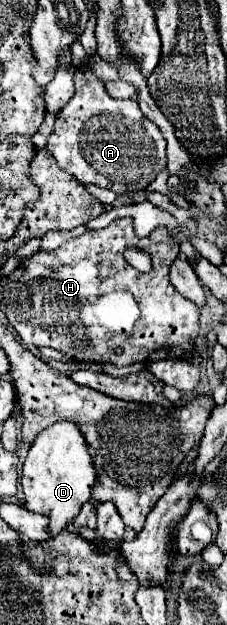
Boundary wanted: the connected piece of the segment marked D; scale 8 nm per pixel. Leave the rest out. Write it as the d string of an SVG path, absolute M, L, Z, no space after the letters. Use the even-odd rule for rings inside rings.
M59 421L37 435L23 463L21 485L25 493L25 509L45 515L49 519L47 533L55 537L79 515L81 505L89 501L95 479L97 473L79 427L73 421Z

